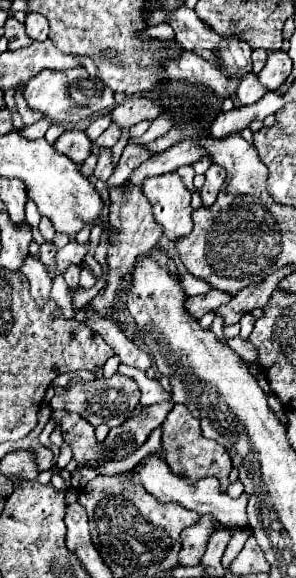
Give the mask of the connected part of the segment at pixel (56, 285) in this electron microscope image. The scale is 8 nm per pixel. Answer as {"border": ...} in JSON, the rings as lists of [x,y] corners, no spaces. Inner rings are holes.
{"border":[[[57,275],[53,279],[53,289],[51,289],[51,299],[57,303],[57,307],[63,311],[65,319],[73,319],[75,317],[75,311],[73,311],[73,305],[71,305],[71,295],[69,295],[69,287],[63,279],[63,275]]]}

